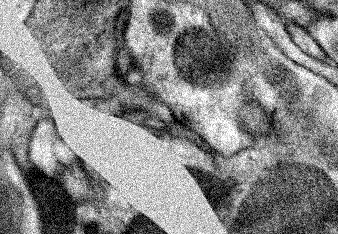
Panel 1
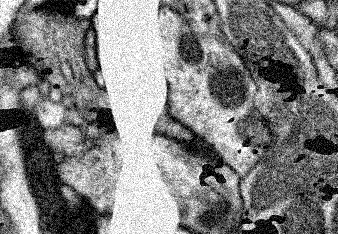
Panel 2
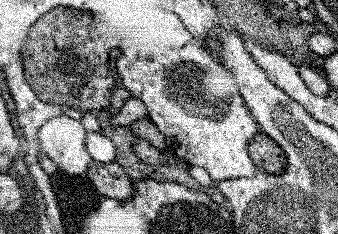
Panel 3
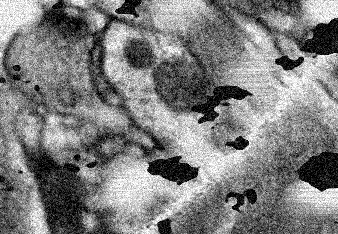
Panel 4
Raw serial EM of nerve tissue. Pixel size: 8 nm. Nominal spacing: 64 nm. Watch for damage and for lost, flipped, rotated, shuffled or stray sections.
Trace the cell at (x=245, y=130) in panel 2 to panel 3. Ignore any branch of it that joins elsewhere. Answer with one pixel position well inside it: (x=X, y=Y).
(x=264, y=152)

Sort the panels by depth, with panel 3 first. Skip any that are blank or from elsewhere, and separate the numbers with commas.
3, 1, 4, 2

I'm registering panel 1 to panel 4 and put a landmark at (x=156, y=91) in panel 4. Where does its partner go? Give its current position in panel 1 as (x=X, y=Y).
(x=175, y=65)

